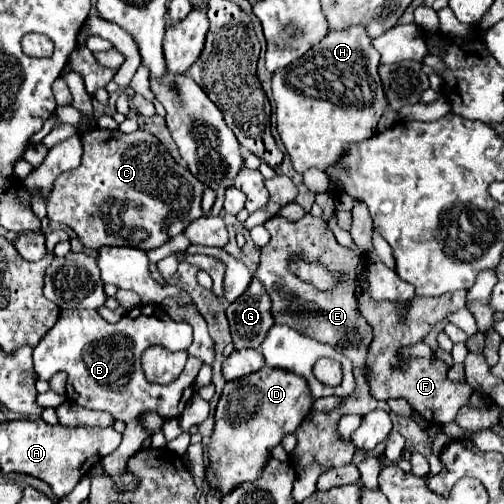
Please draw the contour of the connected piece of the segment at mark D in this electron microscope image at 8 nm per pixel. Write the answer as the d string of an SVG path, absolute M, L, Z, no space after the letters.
M264 367L248 377L228 381L216 405L216 427L210 439L210 469L206 473L208 485L216 485L222 493L228 493L242 481L258 479L272 447L276 447L284 435L296 431L310 413L312 403L314 397L308 393L304 377L284 373L282 369Z

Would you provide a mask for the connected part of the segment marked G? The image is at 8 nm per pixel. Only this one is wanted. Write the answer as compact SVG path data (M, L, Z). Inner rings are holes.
M252 275L248 289L228 305L226 317L230 323L232 343L236 349L258 349L266 333L274 325L272 301L264 285Z

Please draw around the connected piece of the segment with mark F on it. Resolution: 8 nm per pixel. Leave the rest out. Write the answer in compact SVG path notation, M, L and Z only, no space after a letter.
M466 289L460 293L444 293L440 297L414 297L408 301L408 313L400 317L396 313L396 303L390 301L374 301L364 291L360 297L360 313L372 325L374 339L368 349L366 359L366 383L370 385L370 395L374 399L406 399L412 409L432 425L446 425L456 419L456 413L462 405L468 403L474 389L464 383L454 383L448 379L448 365L440 359L408 359L404 363L398 361L398 349L404 345L414 345L424 339L424 335L448 313L454 313L466 305Z

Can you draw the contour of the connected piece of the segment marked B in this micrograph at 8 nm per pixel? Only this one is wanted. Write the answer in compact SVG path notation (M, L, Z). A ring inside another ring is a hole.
M138 305L112 325L104 321L94 309L76 309L62 313L64 315L58 319L58 323L34 349L34 367L38 379L50 381L56 373L64 371L68 377L68 401L86 409L108 411L114 419L126 423L120 447L108 457L102 457L100 465L104 469L104 475L110 477L116 489L128 493L138 485L138 477L134 473L128 473L128 459L142 449L142 443L146 439L150 439L150 433L142 427L142 415L154 411L162 419L180 417L184 405L194 393L194 379L202 367L202 361L196 361L196 357L188 357L182 375L174 383L158 385L150 383L144 377L140 357L150 345L162 345L168 351L186 351L192 343L192 327L184 321L170 319L160 305Z

